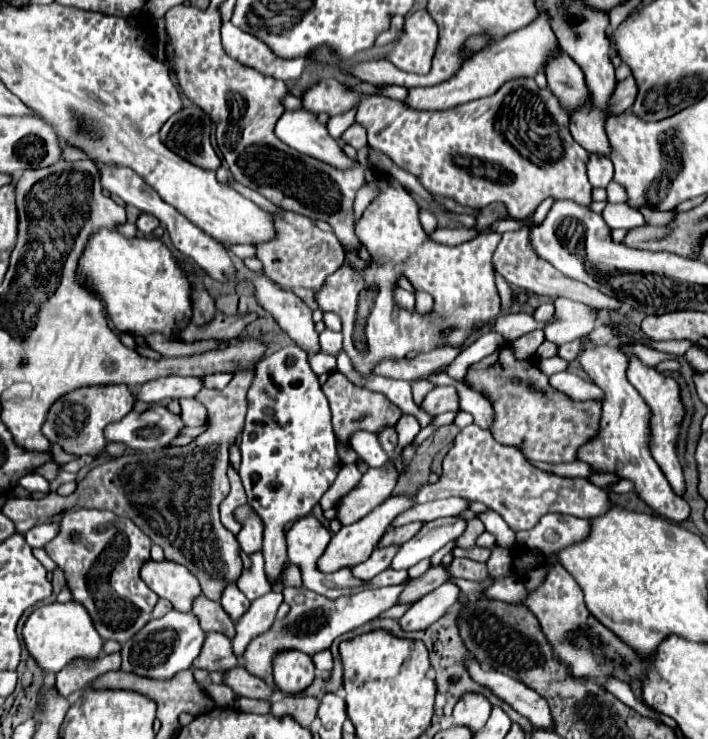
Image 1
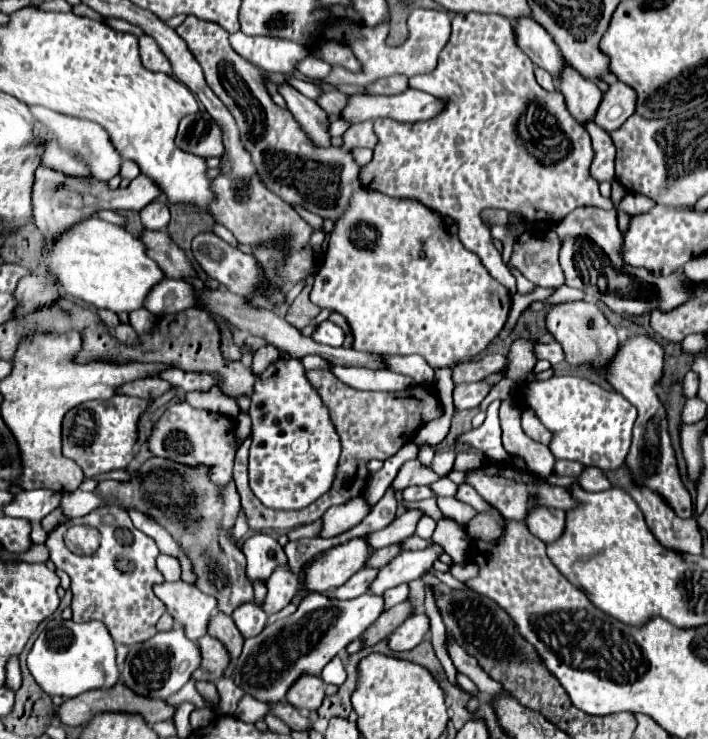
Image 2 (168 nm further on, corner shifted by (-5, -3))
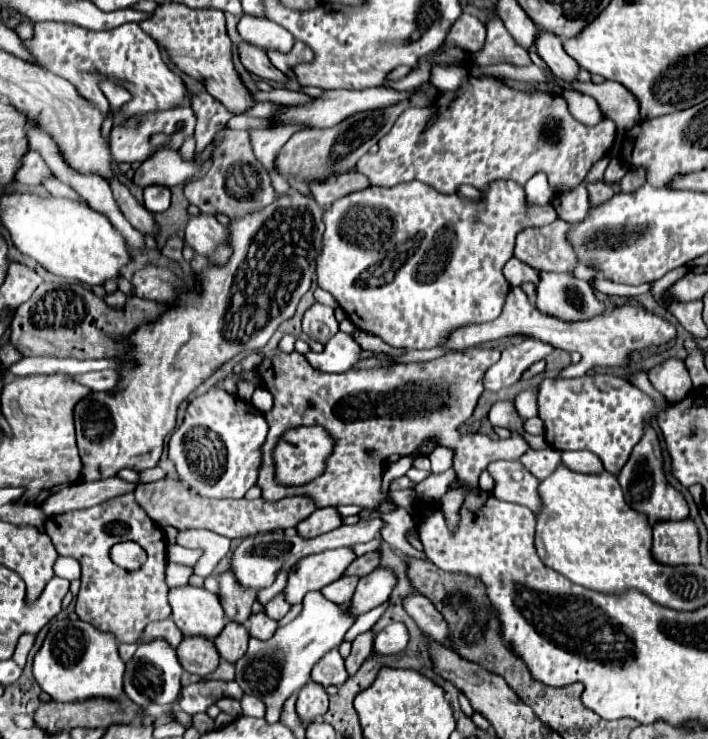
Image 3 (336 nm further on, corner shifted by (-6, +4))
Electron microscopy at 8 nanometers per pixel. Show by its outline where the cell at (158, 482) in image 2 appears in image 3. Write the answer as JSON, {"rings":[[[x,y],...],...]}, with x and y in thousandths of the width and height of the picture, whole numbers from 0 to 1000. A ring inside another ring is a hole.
{"rings":[[[326,770],[309,775],[306,783],[309,783],[309,808],[312,808],[312,819],[318,824],[318,832],[326,840],[346,843],[349,835],[355,832],[355,819],[363,808],[363,800],[343,797],[343,792],[338,792],[338,786],[332,786],[332,778],[326,775]]]}

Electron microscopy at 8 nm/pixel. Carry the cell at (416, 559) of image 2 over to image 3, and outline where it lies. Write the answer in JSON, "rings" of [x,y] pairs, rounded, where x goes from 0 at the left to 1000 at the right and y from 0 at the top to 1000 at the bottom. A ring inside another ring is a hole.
{"rings":[[[541,767],[527,770],[521,778],[507,783],[504,800],[493,816],[493,827],[504,835],[504,832],[538,819],[541,813],[549,811],[552,797],[558,794],[558,786],[561,786],[561,781],[558,781],[558,775],[552,775],[552,770],[541,770]]]}

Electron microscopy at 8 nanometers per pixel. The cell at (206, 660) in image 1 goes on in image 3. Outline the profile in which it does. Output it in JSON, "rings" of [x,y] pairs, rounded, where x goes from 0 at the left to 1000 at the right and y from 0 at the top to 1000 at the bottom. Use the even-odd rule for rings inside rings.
{"rings":[[[261,862],[250,876],[250,886],[258,905],[281,916],[301,911],[312,897],[309,881],[292,862]]]}

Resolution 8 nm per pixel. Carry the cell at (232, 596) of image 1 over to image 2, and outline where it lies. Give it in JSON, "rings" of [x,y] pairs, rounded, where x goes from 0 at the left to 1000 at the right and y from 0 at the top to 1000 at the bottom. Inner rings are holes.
{"rings":[[[353,815],[353,817],[345,817],[342,823],[336,823],[336,828],[331,828],[328,836],[331,836],[336,853],[342,855],[342,861],[356,863],[356,861],[364,861],[373,853],[379,831],[370,828],[367,820]]]}

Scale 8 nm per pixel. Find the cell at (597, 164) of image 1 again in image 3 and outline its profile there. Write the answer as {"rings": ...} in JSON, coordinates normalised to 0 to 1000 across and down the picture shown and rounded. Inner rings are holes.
{"rings":[[[804,120],[795,123],[795,131],[804,139],[806,156],[815,164],[821,164],[823,169],[843,169],[843,164],[852,161],[852,153],[846,150],[846,145],[843,145],[838,131],[829,131],[829,129],[818,126],[818,123],[804,123]]]}

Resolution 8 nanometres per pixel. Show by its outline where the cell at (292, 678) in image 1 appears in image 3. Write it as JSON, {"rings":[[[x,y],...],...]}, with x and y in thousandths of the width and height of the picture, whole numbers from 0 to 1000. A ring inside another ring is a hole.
{"rings":[[[436,922],[422,935],[422,943],[419,943],[422,973],[428,978],[436,978],[436,976],[453,970],[462,962],[462,951],[465,951],[465,940],[462,940],[459,930],[451,927],[451,924],[445,924],[445,922]]]}

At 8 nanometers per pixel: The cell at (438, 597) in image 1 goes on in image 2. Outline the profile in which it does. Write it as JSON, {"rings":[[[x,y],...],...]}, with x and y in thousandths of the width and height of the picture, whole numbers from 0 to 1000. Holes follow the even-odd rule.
{"rings":[[[585,831],[568,842],[559,855],[554,855],[554,863],[548,861],[548,874],[556,882],[571,882],[588,877],[599,863],[599,858],[607,853],[607,839],[602,831]]]}

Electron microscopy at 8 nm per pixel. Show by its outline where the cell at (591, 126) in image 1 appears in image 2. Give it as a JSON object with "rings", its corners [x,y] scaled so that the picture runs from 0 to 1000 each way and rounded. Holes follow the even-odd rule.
{"rings":[[[799,87],[799,92],[794,92],[794,100],[788,103],[788,119],[799,133],[802,152],[819,168],[836,162],[850,135],[850,124],[839,111],[828,108],[819,97],[814,97],[805,87]]]}

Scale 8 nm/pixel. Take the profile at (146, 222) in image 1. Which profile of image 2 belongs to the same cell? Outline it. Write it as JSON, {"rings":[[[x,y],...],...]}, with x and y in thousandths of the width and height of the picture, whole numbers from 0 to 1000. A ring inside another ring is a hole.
{"rings":[[[212,273],[209,279],[203,279],[198,284],[198,295],[203,309],[209,311],[232,311],[237,298],[240,298],[240,287],[237,279],[229,273]]]}

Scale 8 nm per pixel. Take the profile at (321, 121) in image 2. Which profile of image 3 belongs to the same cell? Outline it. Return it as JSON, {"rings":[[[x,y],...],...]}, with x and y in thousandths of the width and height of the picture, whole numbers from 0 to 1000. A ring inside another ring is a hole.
{"rings":[[[338,58],[338,77],[340,77],[340,85],[346,88],[346,93],[355,96],[357,101],[377,107],[377,110],[400,112],[400,115],[405,112],[405,101],[386,91],[377,72],[371,72],[371,66],[352,61],[352,58]]]}

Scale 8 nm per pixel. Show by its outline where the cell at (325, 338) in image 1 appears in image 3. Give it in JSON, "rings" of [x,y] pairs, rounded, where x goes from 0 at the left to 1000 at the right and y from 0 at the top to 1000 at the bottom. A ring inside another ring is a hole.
{"rings":[[[445,410],[428,426],[428,451],[436,453],[442,461],[462,464],[479,448],[479,437],[470,426],[468,415]]]}

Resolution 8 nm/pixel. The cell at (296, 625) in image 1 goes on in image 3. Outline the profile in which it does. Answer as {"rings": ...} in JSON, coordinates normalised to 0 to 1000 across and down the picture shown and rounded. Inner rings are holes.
{"rings":[[[453,800],[434,802],[428,811],[428,827],[403,848],[391,848],[383,865],[352,865],[349,884],[332,897],[332,922],[346,938],[366,943],[377,954],[377,978],[391,978],[397,957],[408,940],[422,935],[436,919],[445,897],[484,870],[487,857],[501,843],[501,835],[490,829],[490,819],[473,819],[462,813]]]}

